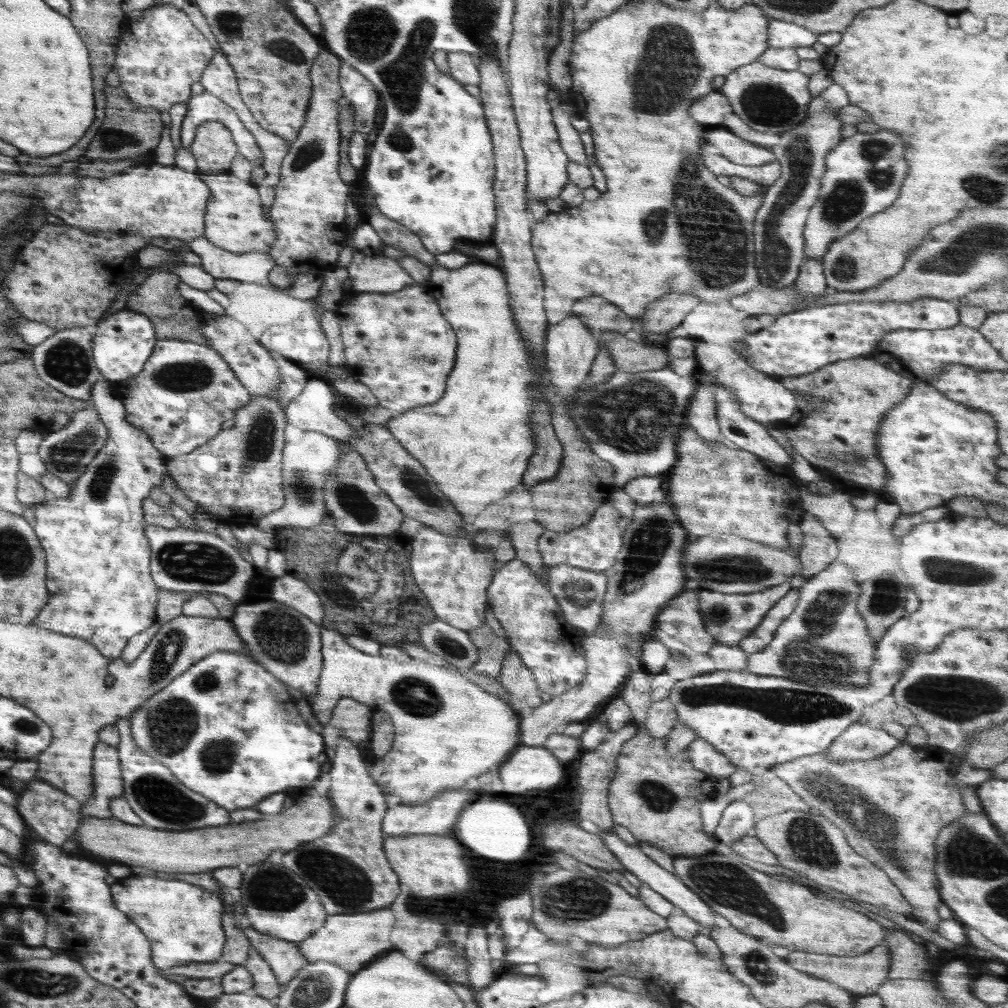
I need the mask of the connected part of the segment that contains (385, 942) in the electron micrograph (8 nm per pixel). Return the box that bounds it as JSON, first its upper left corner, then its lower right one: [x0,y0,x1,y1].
[297,907,395,973]

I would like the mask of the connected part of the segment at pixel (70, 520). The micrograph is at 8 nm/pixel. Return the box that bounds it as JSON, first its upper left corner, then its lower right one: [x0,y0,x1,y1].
[31,378,168,662]

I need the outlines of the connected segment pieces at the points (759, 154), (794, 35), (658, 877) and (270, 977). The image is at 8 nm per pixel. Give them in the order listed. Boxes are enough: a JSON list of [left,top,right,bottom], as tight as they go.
[[704,126,775,166],[768,20,817,48],[599,831,716,930],[244,948,285,999]]

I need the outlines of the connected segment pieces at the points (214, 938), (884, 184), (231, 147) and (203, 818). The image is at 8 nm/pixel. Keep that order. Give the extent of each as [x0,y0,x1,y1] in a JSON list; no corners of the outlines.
[[109,874,227,970],[804,130,908,260],[190,120,237,174],[118,720,230,831]]

